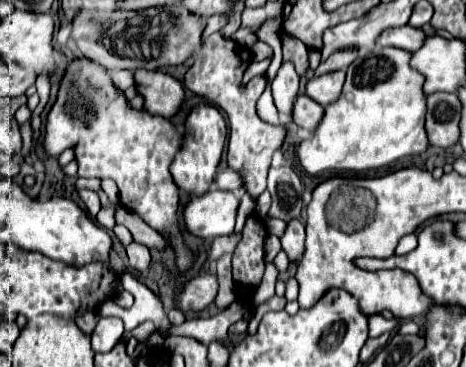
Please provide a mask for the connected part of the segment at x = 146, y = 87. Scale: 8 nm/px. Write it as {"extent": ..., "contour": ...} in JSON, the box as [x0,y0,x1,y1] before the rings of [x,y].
{"extent":[133,71,183,117],"contour":[[[133,71],[137,93],[143,97],[143,109],[171,117],[183,103],[183,85],[163,71]]]}

